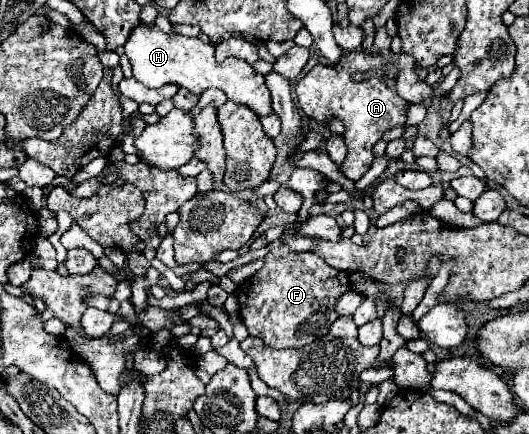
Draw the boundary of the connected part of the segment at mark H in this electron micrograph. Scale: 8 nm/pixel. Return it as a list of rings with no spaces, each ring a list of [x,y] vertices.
[[[140,23],[140,27],[136,27],[132,35],[128,35],[124,43],[124,53],[132,63],[134,77],[146,87],[162,87],[166,83],[176,83],[196,95],[204,93],[208,87],[218,87],[228,95],[230,101],[252,107],[252,111],[256,111],[256,115],[260,117],[272,113],[270,91],[266,89],[264,75],[258,75],[252,65],[240,59],[226,59],[218,63],[214,59],[214,45],[204,43],[198,37],[184,37],[178,33],[168,35],[156,25]]]

